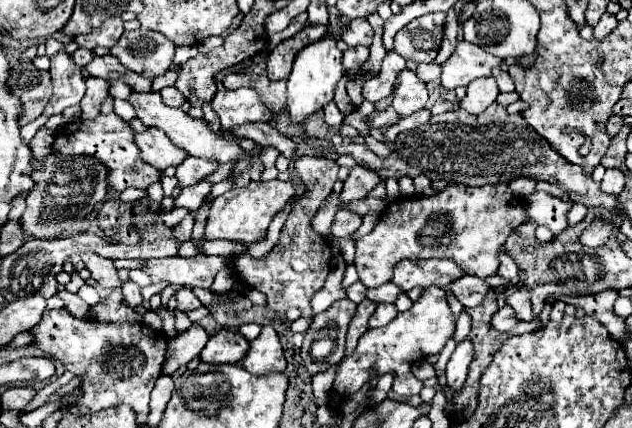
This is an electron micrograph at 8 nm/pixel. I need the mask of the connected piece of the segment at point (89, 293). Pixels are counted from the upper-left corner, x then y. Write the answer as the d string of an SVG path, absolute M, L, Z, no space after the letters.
M84 284L84 286L78 290L78 296L80 296L90 308L94 308L94 306L100 302L100 294L98 294L98 290L92 288L92 286L88 286L88 284Z

